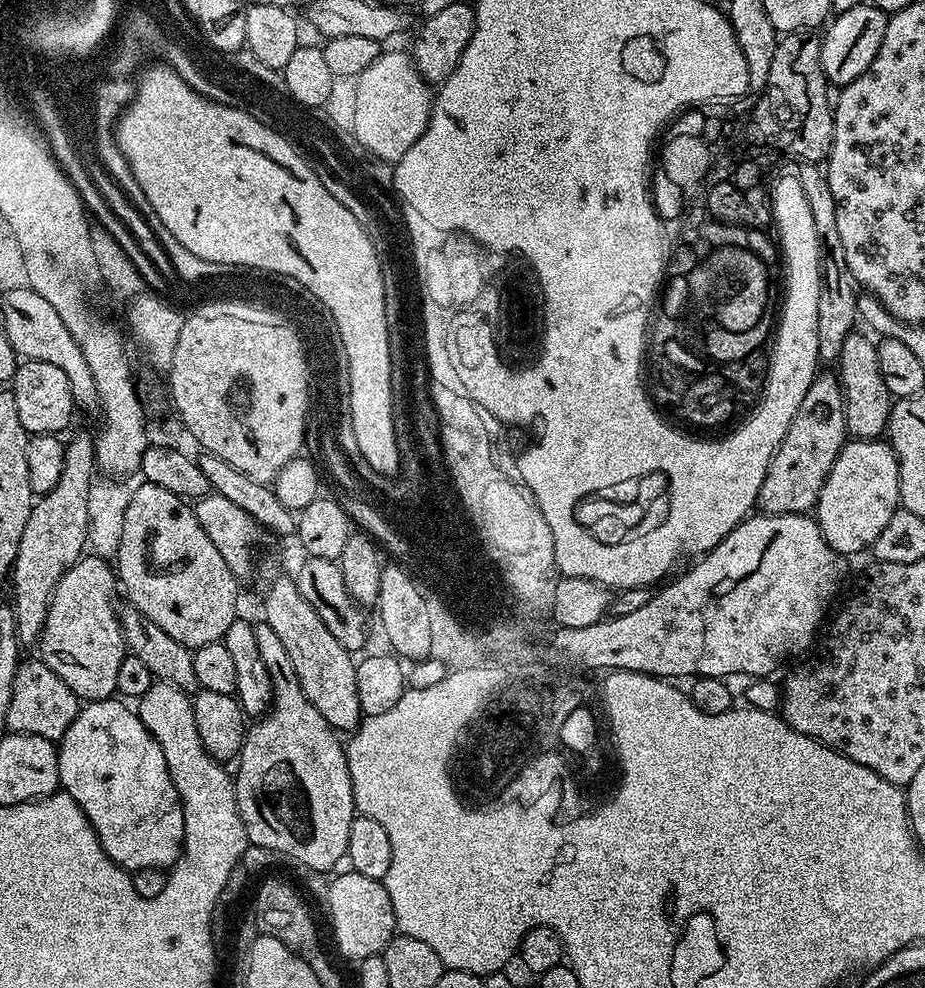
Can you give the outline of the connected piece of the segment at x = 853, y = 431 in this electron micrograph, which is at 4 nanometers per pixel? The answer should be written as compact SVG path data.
M860 330L852 331L842 342L842 354L838 361L840 385L844 388L847 435L857 440L875 440L883 437L894 403L890 390L886 390L886 382L882 382L882 370L878 370L876 344L873 337L868 336L863 336Z

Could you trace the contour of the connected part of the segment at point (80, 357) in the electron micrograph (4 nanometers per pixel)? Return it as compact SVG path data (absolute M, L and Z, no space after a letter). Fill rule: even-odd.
M30 287L7 290L3 297L5 297L2 306L5 320L3 323L16 354L27 360L50 362L62 370L67 376L67 382L70 383L73 405L79 411L81 409L84 412L97 413L99 411L97 386L90 366L87 365L86 356L54 306Z

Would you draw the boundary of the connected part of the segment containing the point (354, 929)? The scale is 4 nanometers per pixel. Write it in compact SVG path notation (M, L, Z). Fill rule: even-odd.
M345 870L341 876L332 876L326 911L332 919L332 936L336 939L337 950L353 962L381 955L398 932L390 894L381 881L366 878L366 874Z

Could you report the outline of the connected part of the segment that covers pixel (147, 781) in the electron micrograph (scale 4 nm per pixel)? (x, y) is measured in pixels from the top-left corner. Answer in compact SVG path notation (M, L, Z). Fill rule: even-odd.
M119 699L85 703L58 742L60 788L83 810L100 840L104 853L129 873L143 868L171 869L184 842L184 807L166 766L166 754L135 711Z

